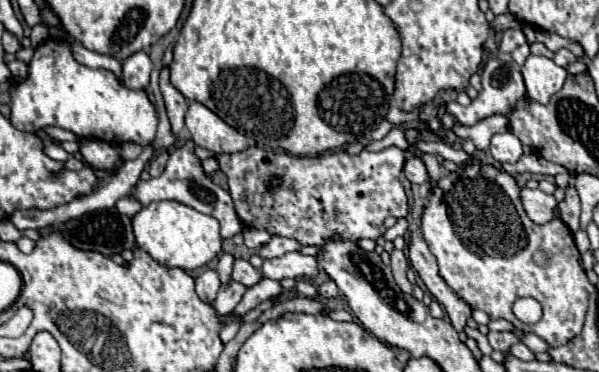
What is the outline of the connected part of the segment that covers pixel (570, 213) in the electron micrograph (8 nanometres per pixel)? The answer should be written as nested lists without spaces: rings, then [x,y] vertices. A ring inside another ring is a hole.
[[[572,186],[564,190],[564,200],[558,202],[560,218],[580,218],[580,198]]]

